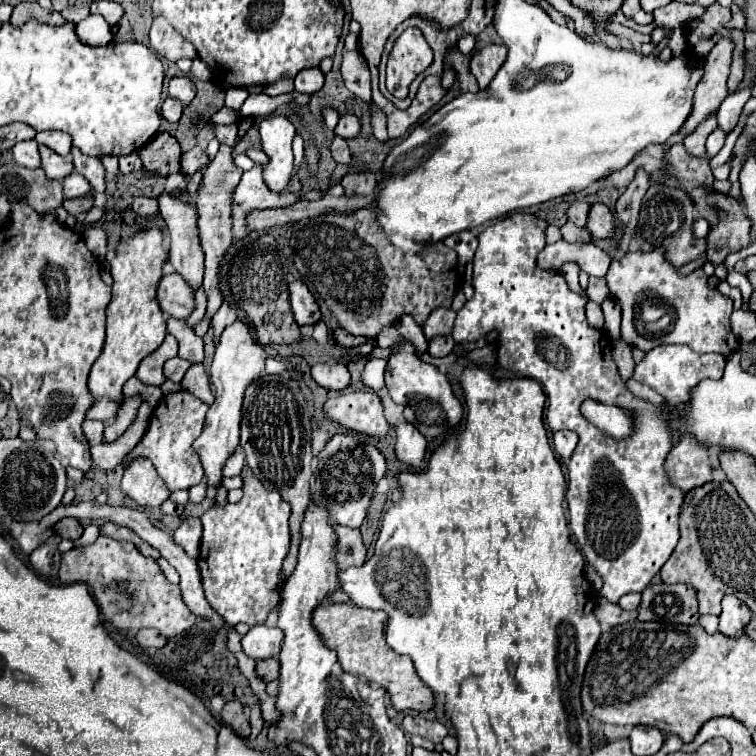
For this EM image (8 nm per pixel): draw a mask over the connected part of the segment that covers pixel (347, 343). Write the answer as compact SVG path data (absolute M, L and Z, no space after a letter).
M338 327L334 329L333 337L335 342L347 349L355 348L365 343L373 343L376 346L376 340L364 336L353 336L344 329Z

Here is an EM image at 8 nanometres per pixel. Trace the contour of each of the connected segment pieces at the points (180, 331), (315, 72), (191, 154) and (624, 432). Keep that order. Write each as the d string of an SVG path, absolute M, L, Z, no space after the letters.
M167 319L167 331L177 337L179 357L189 363L203 363L203 339L193 333L193 329L179 319Z
M319 67L303 69L303 73L297 73L295 77L295 91L317 93L321 87L323 87L323 73Z
M193 147L191 151L183 153L183 157L181 157L181 169L183 169L187 175L193 175L193 173L197 173L197 171L205 173L209 161L211 161L211 159L207 157L207 153L205 153L203 147Z
M587 399L583 403L583 415L615 439L625 439L631 433L631 413L621 407L609 407Z

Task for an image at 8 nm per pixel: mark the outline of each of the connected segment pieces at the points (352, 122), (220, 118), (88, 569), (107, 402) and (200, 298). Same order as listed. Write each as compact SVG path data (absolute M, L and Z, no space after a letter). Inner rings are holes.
M347 113L347 115L343 115L343 117L339 119L339 123L337 123L337 127L335 127L335 135L343 137L343 139L351 139L351 137L359 135L359 129L361 129L359 119L357 119L355 115Z
M223 107L212 116L212 121L216 124L226 125L236 122L237 112L234 110Z
M99 535L99 539L91 545L73 547L71 551L63 553L59 581L63 585L91 585L103 619L119 629L153 627L159 629L165 637L175 637L197 621L197 617L183 603L179 585L169 583L163 577L157 561L143 557L131 541L115 541L111 537Z
M108 398L99 399L91 409L87 412L86 419L106 421L111 417L115 417L118 410L116 401Z
M199 287L199 289L195 291L195 311L193 311L191 317L187 319L187 323L193 327L195 323L199 323L199 319L203 319L205 311L207 311L207 295L205 295L205 289Z

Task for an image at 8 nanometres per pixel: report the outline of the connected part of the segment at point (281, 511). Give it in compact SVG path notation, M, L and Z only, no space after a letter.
M243 475L243 487L241 487L241 489L243 489L241 501L237 501L237 503L227 503L227 505L223 505L223 507L217 507L217 505L215 505L215 507L211 507L207 513L201 515L203 537L201 537L199 569L201 569L201 577L203 577L203 589L205 589L205 597L207 597L207 601L209 601L209 605L225 619L225 623L227 623L229 627L235 627L237 623L247 623L247 625L251 625L251 627L253 627L253 625L259 625L259 623L265 623L267 615L269 615L271 611L277 609L277 605L279 605L279 601L281 601L279 591L283 589L283 581L285 581L281 569L283 569L283 561L285 561L285 557L287 557L287 553L289 553L289 543L291 543L291 533L289 533L289 515L291 515L291 507L289 507L289 503L283 501L283 497L281 497L277 491L265 489L263 483L261 483L255 475Z

